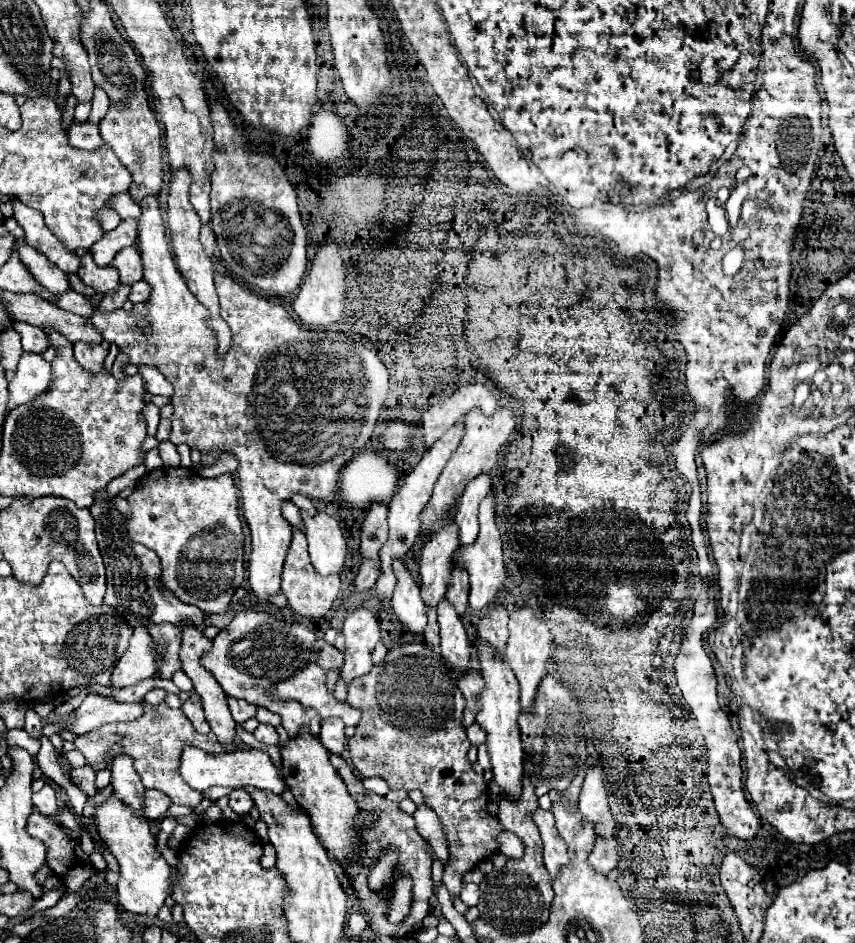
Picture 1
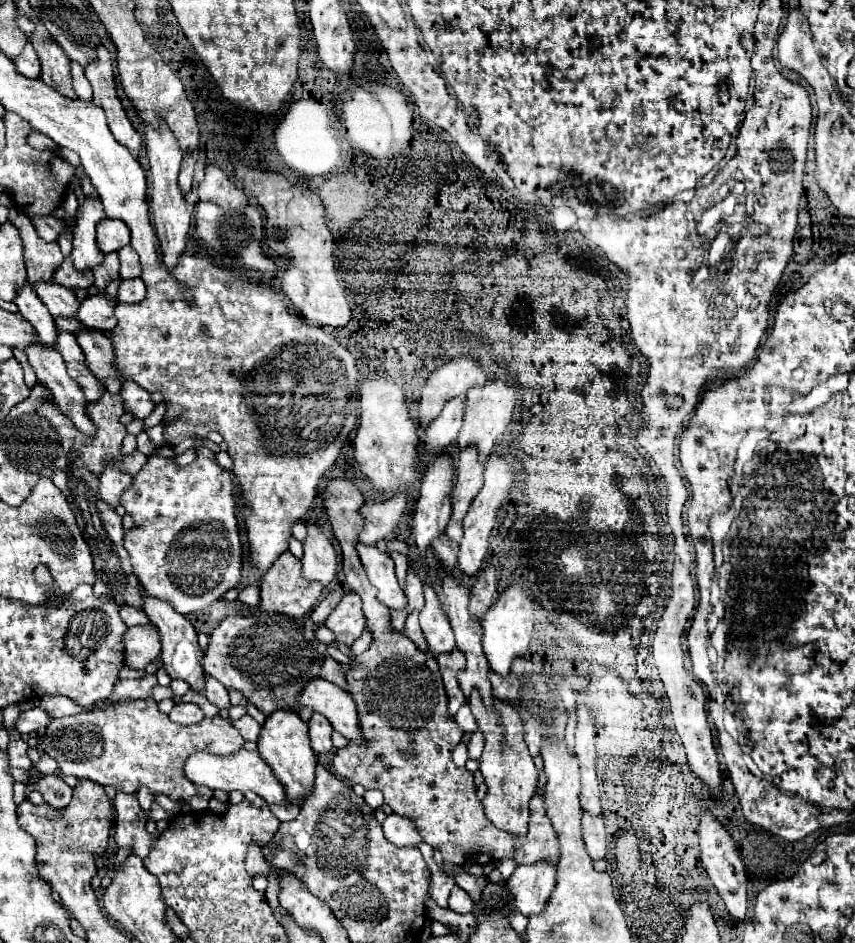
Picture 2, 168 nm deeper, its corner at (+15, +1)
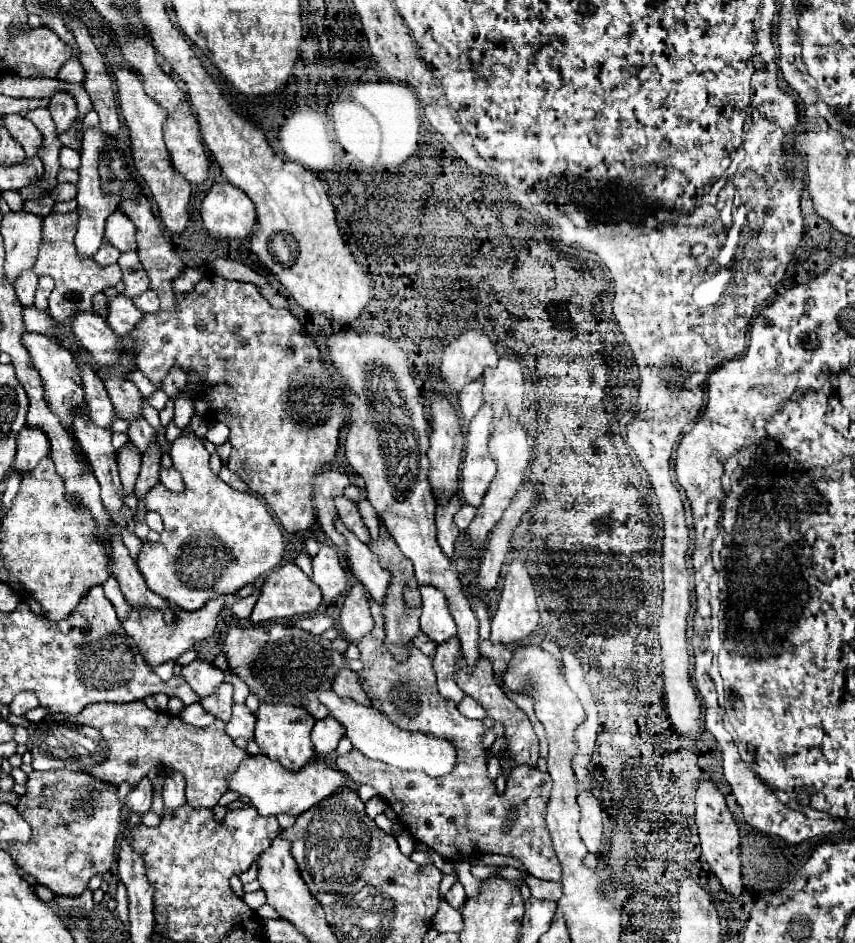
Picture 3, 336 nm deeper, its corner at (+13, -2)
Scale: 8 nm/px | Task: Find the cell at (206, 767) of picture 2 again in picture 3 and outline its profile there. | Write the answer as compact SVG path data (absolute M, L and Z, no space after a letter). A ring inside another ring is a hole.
M265 754L259 756L247 756L239 770L227 778L229 790L247 796L251 804L257 808L261 816L277 816L281 812L299 816L307 812L311 806L319 804L325 798L331 798L333 794L339 794L343 788L351 788L349 780L327 760L311 760L303 766L299 772L289 772L279 762L273 762Z

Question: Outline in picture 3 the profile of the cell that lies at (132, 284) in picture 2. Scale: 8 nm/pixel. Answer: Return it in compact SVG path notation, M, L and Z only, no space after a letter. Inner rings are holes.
M147 290L145 294L137 296L133 302L135 302L135 306L139 306L143 312L157 312L157 310L159 310L159 298L157 298L157 294L155 294L153 290Z

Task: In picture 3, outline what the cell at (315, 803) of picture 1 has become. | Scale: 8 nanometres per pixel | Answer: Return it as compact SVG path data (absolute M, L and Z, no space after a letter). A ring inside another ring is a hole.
M261 704L255 712L255 742L271 758L281 762L289 770L301 770L309 760L315 758L315 748L311 742L315 718L299 706L289 704Z

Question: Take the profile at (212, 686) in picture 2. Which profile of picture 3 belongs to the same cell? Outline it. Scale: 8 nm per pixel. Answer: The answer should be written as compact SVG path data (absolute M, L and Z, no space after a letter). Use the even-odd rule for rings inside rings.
M195 660L183 666L181 674L201 698L211 696L217 690L217 686L223 682L223 676L225 676L223 670L219 670L217 666L213 666L207 660Z

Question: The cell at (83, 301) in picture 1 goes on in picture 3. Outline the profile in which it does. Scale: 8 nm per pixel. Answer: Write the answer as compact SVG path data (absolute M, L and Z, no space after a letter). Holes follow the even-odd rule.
M119 294L115 300L109 300L109 316L105 320L117 336L127 336L141 318L143 312L123 294Z

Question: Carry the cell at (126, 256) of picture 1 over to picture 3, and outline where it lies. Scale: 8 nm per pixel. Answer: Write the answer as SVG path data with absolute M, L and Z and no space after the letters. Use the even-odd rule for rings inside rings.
M123 252L119 262L117 262L123 270L123 282L125 282L125 290L123 294L127 298L135 298L141 296L143 292L149 290L149 276L143 270L137 252Z

